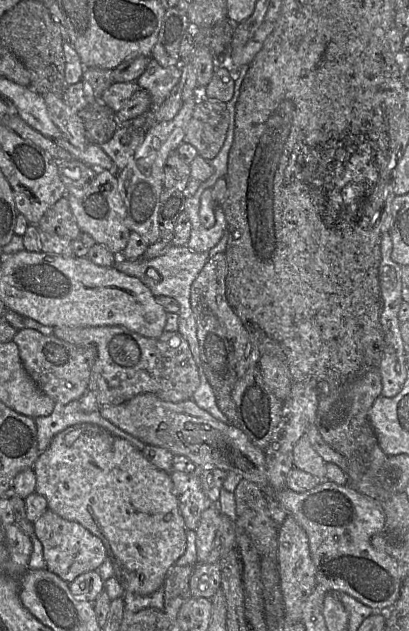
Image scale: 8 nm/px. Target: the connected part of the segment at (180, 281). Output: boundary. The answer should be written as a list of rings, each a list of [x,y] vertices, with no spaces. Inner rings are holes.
[[[227,231],[220,242],[207,252],[195,252],[188,246],[172,245],[172,247],[162,256],[147,260],[137,259],[128,260],[122,255],[118,256],[115,267],[130,276],[140,279],[153,293],[154,296],[168,296],[176,299],[180,305],[179,311],[179,327],[178,332],[186,339],[189,344],[192,356],[198,367],[202,365],[200,358],[200,346],[197,338],[197,321],[191,307],[191,286],[197,278],[207,261],[218,253],[225,253],[227,247]],[[155,269],[161,276],[159,281],[150,278],[147,274],[148,270]]]

